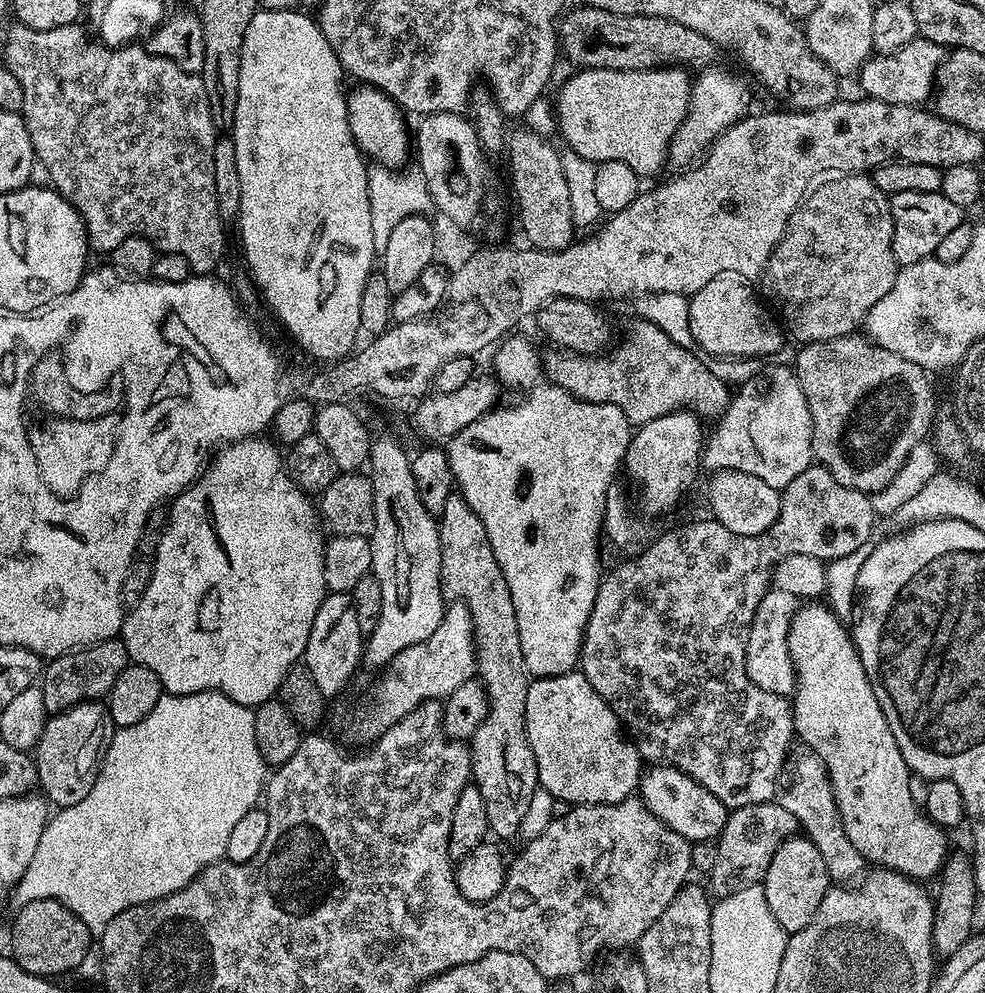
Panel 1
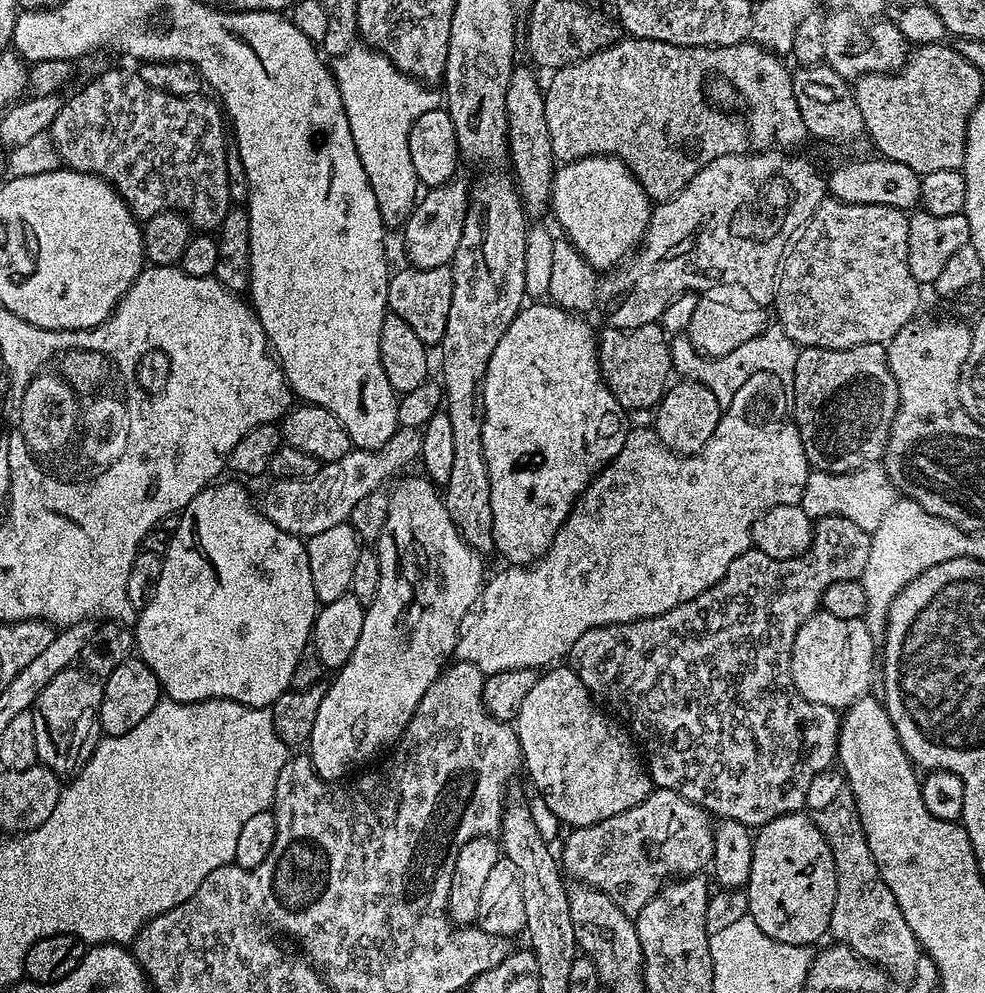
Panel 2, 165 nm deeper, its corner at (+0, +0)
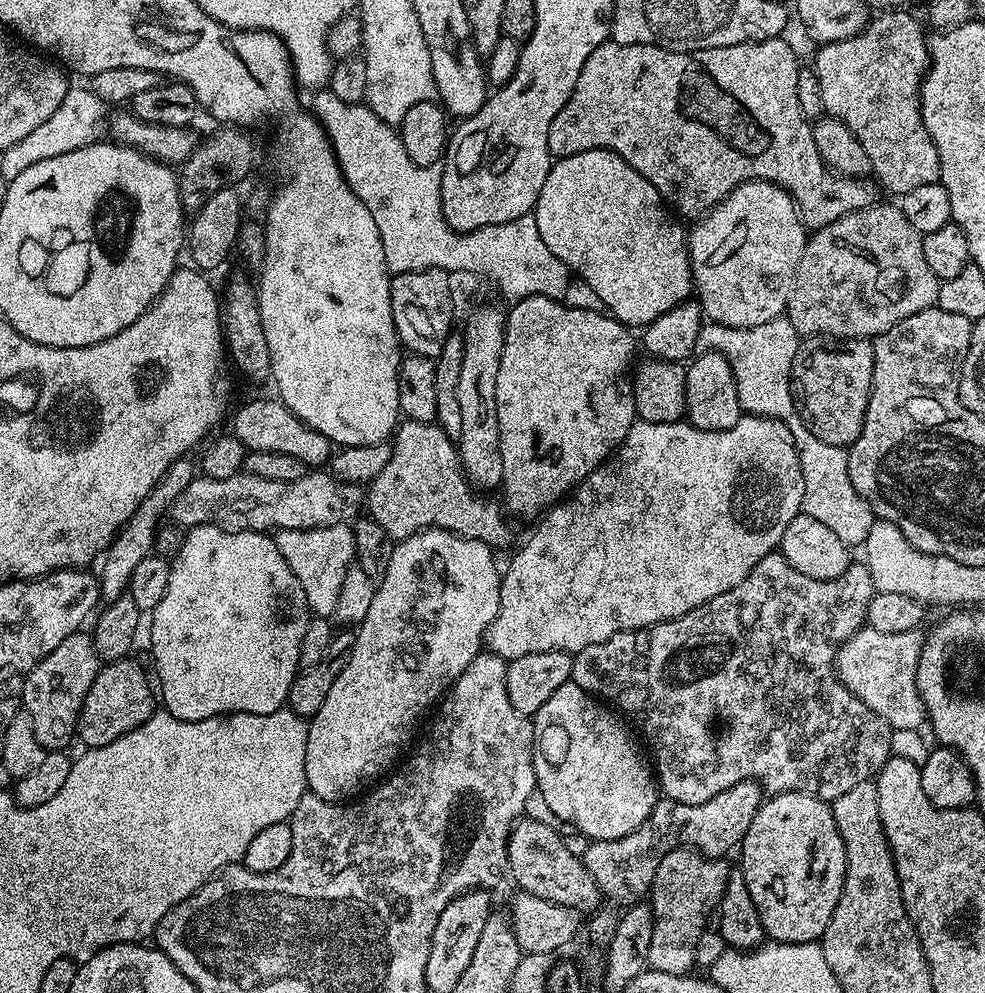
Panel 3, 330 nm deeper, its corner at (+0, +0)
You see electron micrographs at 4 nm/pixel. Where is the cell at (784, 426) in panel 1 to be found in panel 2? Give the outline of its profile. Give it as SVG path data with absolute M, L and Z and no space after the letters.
M725 411L720 417L718 422L718 430L714 430L714 434L710 438L710 442L706 442L704 451L699 456L681 456L679 452L671 452L663 442L658 438L658 434L651 427L648 428L632 428L629 431L627 438L624 440L622 450L615 456L606 467L600 469L596 473L596 477L588 483L582 495L576 500L576 505L570 510L568 515L568 521L558 530L558 534L554 534L554 542L546 550L546 554L538 560L532 561L527 566L504 566L497 576L489 575L483 588L480 589L480 602L476 604L466 614L466 618L462 618L460 623L460 635L456 638L456 650L454 653L456 660L465 660L471 664L476 664L481 668L485 674L491 674L494 672L501 672L502 670L518 670L519 668L534 668L537 670L547 669L555 660L560 660L569 655L574 646L574 642L578 642L578 638L582 638L582 634L586 634L586 630L591 628L605 628L608 624L625 624L631 620L645 620L646 618L654 618L655 616L661 616L666 614L670 610L674 610L674 606L678 606L682 602L690 602L694 598L698 598L698 594L702 594L710 586L714 586L720 581L726 574L726 570L730 570L730 562L734 562L734 558L738 558L743 552L749 551L753 547L752 543L752 524L759 516L764 516L774 506L786 506L787 504L799 504L802 494L806 490L806 478L810 471L810 465L806 458L806 450L802 446L802 438L800 437L800 431L797 428L752 428L749 424L744 424L744 420L740 420L740 412L727 412Z

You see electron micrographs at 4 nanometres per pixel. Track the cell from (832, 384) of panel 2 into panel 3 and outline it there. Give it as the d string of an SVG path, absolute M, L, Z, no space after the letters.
M830 336L805 339L794 354L792 387L800 417L804 419L810 434L814 434L814 438L822 438L822 442L830 442L830 446L848 448L858 438L858 434L862 434L866 418L866 406L872 389L872 340L841 340Z

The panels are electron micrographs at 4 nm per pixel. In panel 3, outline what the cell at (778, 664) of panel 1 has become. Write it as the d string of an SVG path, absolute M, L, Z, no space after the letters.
M865 626L840 645L836 654L838 679L866 706L870 706L874 714L886 718L888 725L897 733L912 732L926 724L924 703L916 685L924 637L925 633L920 630L882 634L882 630Z

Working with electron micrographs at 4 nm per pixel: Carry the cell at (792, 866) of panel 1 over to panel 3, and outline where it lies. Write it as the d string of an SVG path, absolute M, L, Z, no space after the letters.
M801 792L769 795L754 814L750 830L746 830L738 845L739 852L738 868L744 873L754 906L758 906L758 918L764 927L765 937L778 944L811 944L819 941L834 914L834 906L838 906L846 874L846 850L831 807L818 797Z

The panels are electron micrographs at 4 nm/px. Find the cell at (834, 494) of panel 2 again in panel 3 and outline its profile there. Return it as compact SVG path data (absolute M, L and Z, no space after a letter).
M787 315L762 322L753 328L724 328L721 324L705 323L698 334L697 349L721 352L734 370L738 386L738 402L744 412L751 409L763 413L782 414L795 433L796 453L804 483L803 515L818 518L822 526L834 530L849 546L863 545L874 522L872 507L854 490L848 473L848 448L830 446L822 438L814 438L800 417L798 401L792 387L794 354L802 343Z

